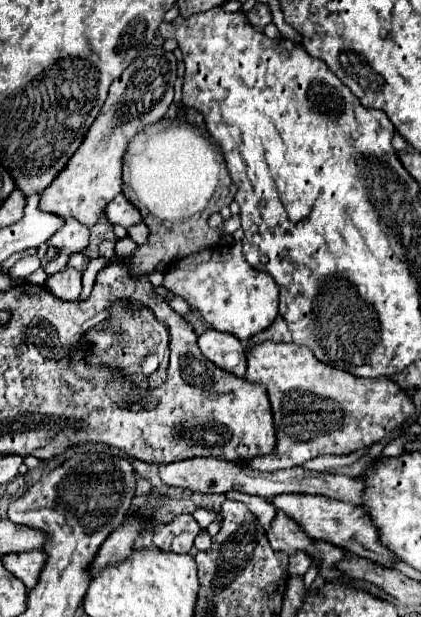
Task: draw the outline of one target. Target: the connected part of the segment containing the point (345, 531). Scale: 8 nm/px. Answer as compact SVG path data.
M293 493L293 495L273 497L271 503L275 505L275 509L283 511L293 521L297 521L301 525L301 529L305 529L305 533L317 541L321 541L321 539L329 541L333 545L339 545L339 547L355 553L355 555L377 561L379 565L385 565L385 567L393 567L397 563L397 557L379 543L379 535L377 535L371 519L367 515L367 511L359 505L333 501L325 495L305 495L305 493L303 495Z

